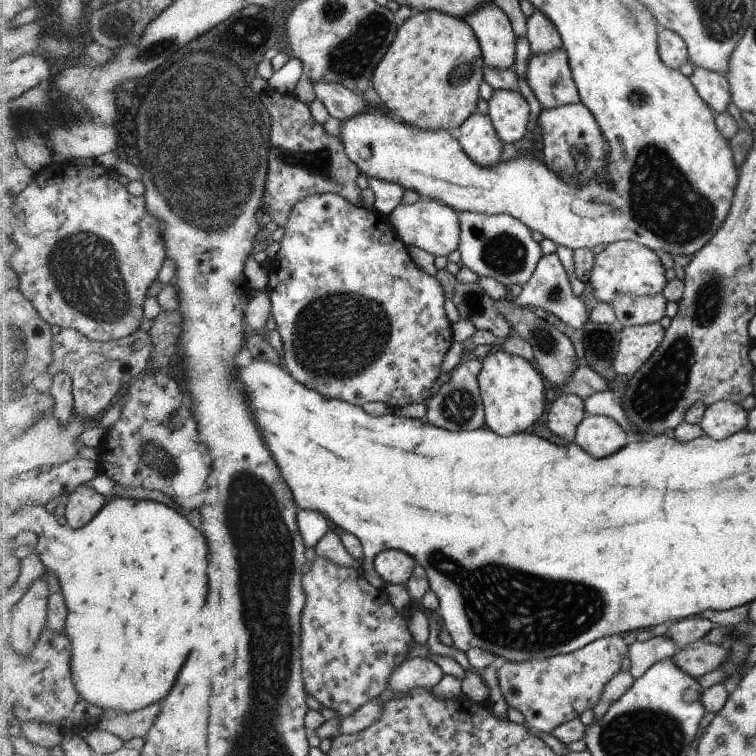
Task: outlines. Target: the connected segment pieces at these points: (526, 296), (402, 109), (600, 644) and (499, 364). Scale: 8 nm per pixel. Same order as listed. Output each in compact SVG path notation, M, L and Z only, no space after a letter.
M556 252L542 256L537 263L535 272L522 286L522 292L516 297L511 297L512 306L526 306L532 310L541 308L548 315L557 316L564 324L574 329L582 329L589 321L589 313L584 305L583 298L572 292L570 280L562 266Z
M434 10L418 11L402 22L388 54L373 75L372 93L395 119L428 131L459 127L476 113L478 86L485 78L481 45L465 20Z
M611 635L597 639L578 651L557 655L548 659L539 659L524 663L510 663L504 661L498 663L498 686L509 706L516 708L526 717L526 725L533 731L542 731L551 734L558 726L579 718L585 711L595 708L597 701L601 699L605 684L608 683L621 669L621 661L628 653L629 646L623 640L624 636Z
M495 347L485 358L480 358L481 370L477 377L486 424L500 436L512 436L525 432L526 428L540 418L544 412L544 382L534 366L517 355Z

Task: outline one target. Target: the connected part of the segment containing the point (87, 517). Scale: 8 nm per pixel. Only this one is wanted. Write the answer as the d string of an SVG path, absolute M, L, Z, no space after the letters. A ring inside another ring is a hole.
M82 485L70 494L66 506L67 526L82 529L92 522L108 503L106 496L98 494L94 488Z

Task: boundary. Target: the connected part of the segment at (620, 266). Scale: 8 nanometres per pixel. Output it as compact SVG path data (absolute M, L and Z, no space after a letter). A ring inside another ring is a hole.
M619 241L606 247L595 256L594 269L590 281L599 301L607 302L618 295L658 295L663 294L668 284L666 271L656 251L633 241Z

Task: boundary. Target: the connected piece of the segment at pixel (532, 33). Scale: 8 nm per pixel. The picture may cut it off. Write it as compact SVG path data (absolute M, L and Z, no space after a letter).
M534 10L527 18L527 38L530 43L530 53L548 55L563 48L558 28L544 13Z

